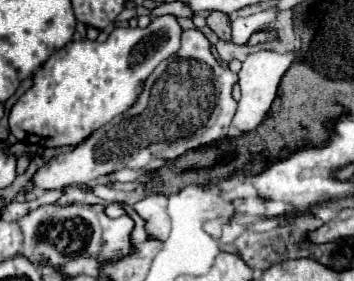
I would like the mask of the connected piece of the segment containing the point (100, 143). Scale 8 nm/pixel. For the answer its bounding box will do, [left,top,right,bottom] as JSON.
[32,30,238,190]

